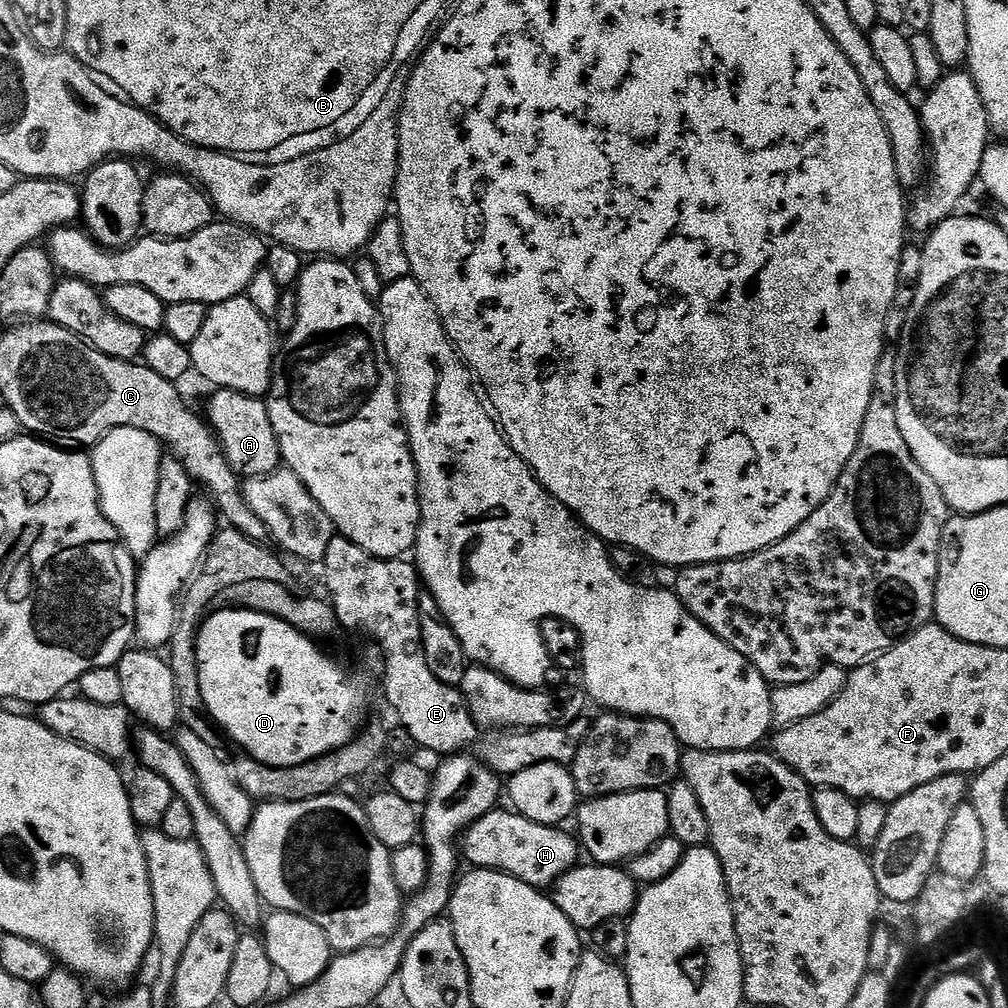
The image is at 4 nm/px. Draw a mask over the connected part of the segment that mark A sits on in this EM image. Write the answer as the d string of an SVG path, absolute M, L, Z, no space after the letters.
M216 388L208 400L207 423L220 441L226 462L244 480L269 476L281 467L280 443L270 422L268 405L259 396L247 396L229 388Z

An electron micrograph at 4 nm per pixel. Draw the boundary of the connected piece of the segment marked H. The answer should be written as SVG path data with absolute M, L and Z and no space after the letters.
M515 810L500 811L488 812L463 833L462 856L469 860L472 868L493 868L544 890L555 885L562 874L577 867L582 849L573 833L571 836L563 832L565 829L560 826L530 822Z

